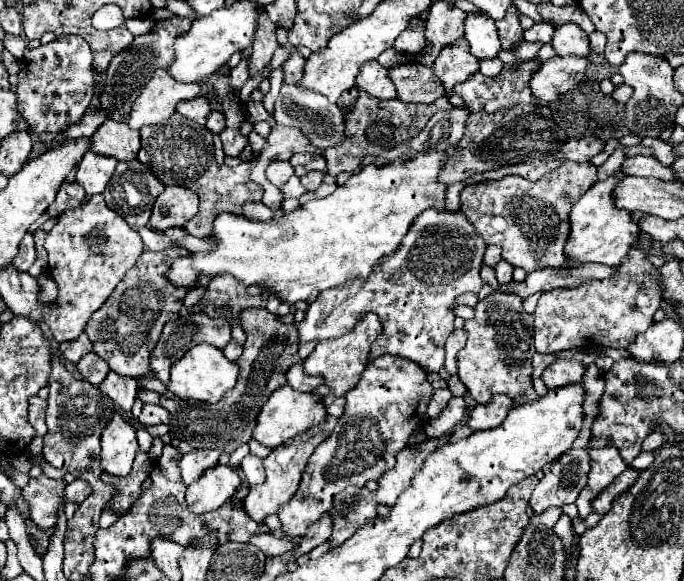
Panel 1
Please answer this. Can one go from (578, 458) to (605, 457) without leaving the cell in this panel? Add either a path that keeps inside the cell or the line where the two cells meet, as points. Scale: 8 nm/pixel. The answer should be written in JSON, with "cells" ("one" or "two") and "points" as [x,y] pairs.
{"cells":"two","points":[[575,503],[575,501],[578,499],[578,496],[580,495],[580,492],[588,483],[588,472],[590,472],[591,468],[591,458],[589,451]]}

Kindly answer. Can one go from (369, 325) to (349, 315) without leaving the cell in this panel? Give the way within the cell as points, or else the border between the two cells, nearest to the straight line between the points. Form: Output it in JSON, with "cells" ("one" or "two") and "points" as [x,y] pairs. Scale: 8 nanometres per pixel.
{"cells":"two","points":[[318,343],[336,339],[339,338],[339,335],[350,333],[366,314],[375,312],[381,322],[381,334],[371,345],[369,362]]}

